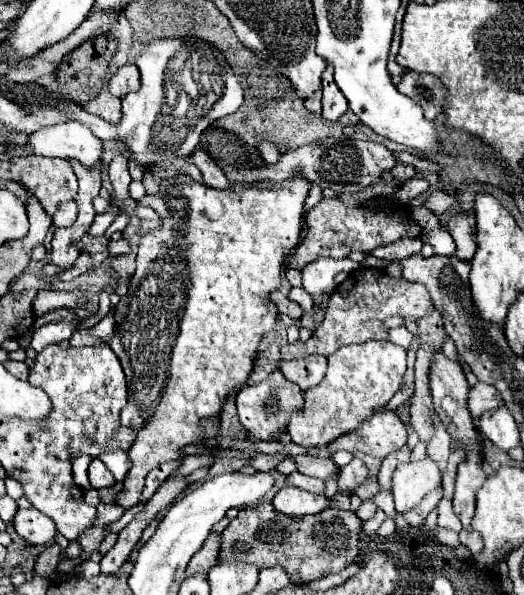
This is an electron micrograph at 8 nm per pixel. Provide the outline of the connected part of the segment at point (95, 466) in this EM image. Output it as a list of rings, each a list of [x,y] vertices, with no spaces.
[[[92,459],[90,467],[88,467],[88,477],[90,477],[90,485],[94,489],[102,489],[102,487],[112,487],[114,485],[114,475],[108,471],[108,467],[100,459]]]

